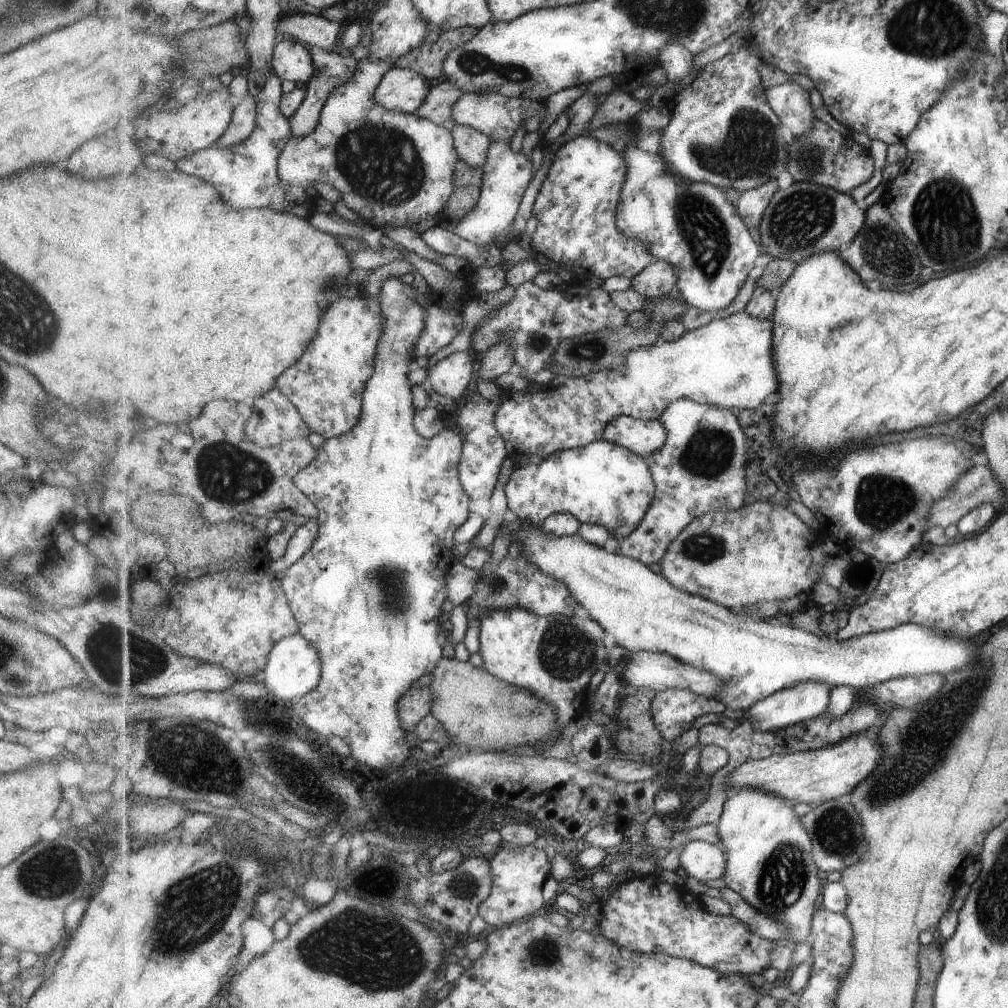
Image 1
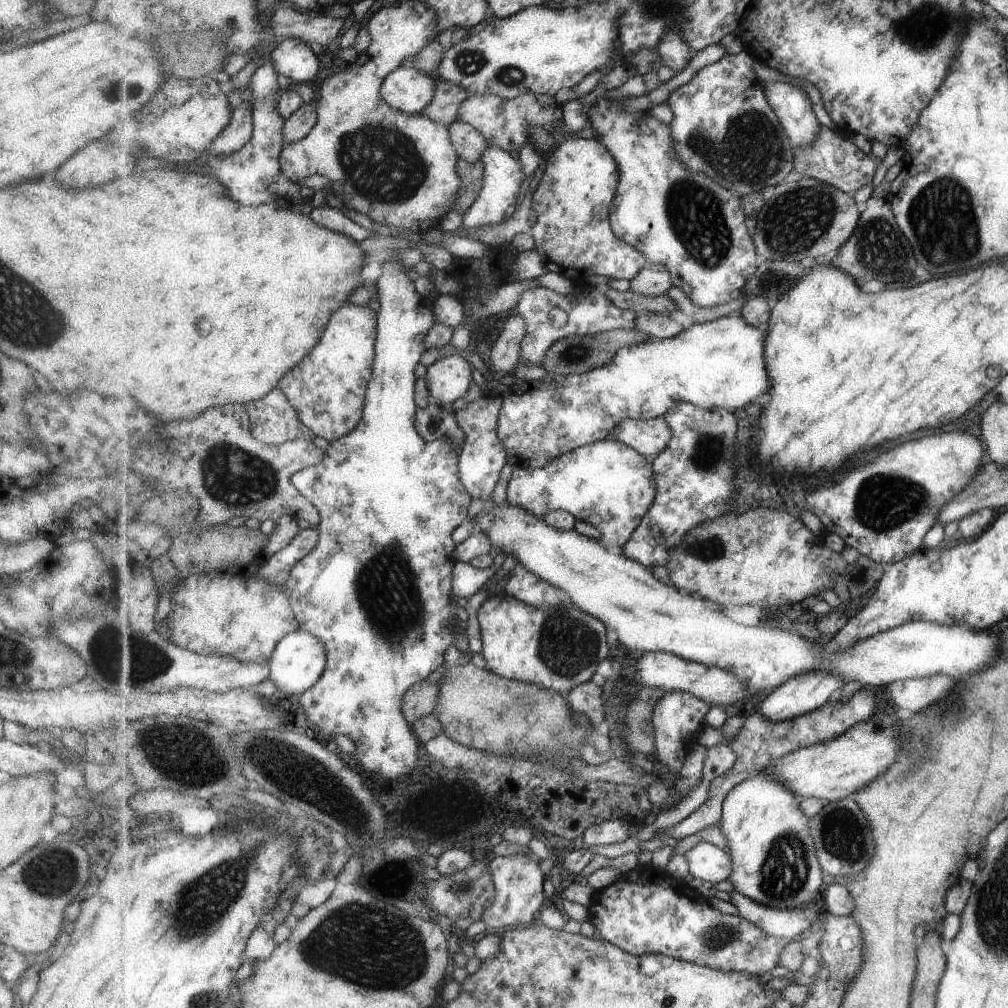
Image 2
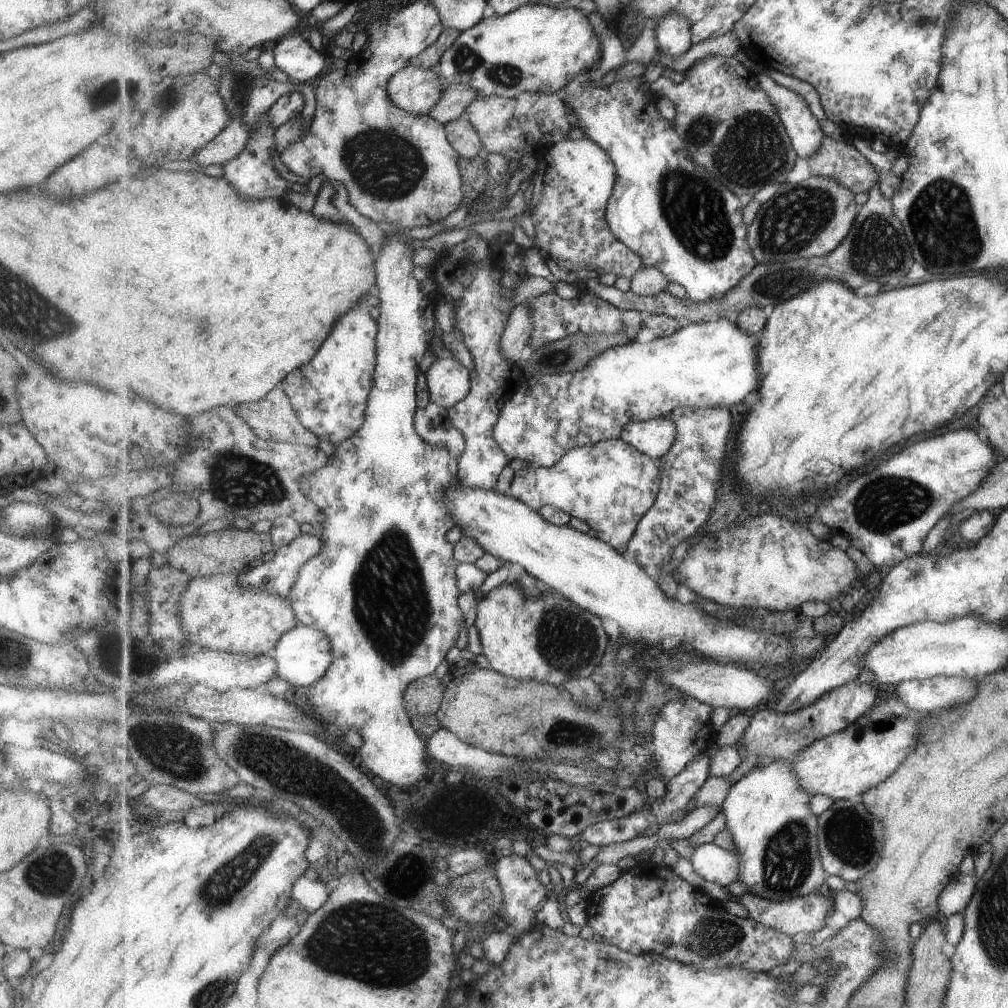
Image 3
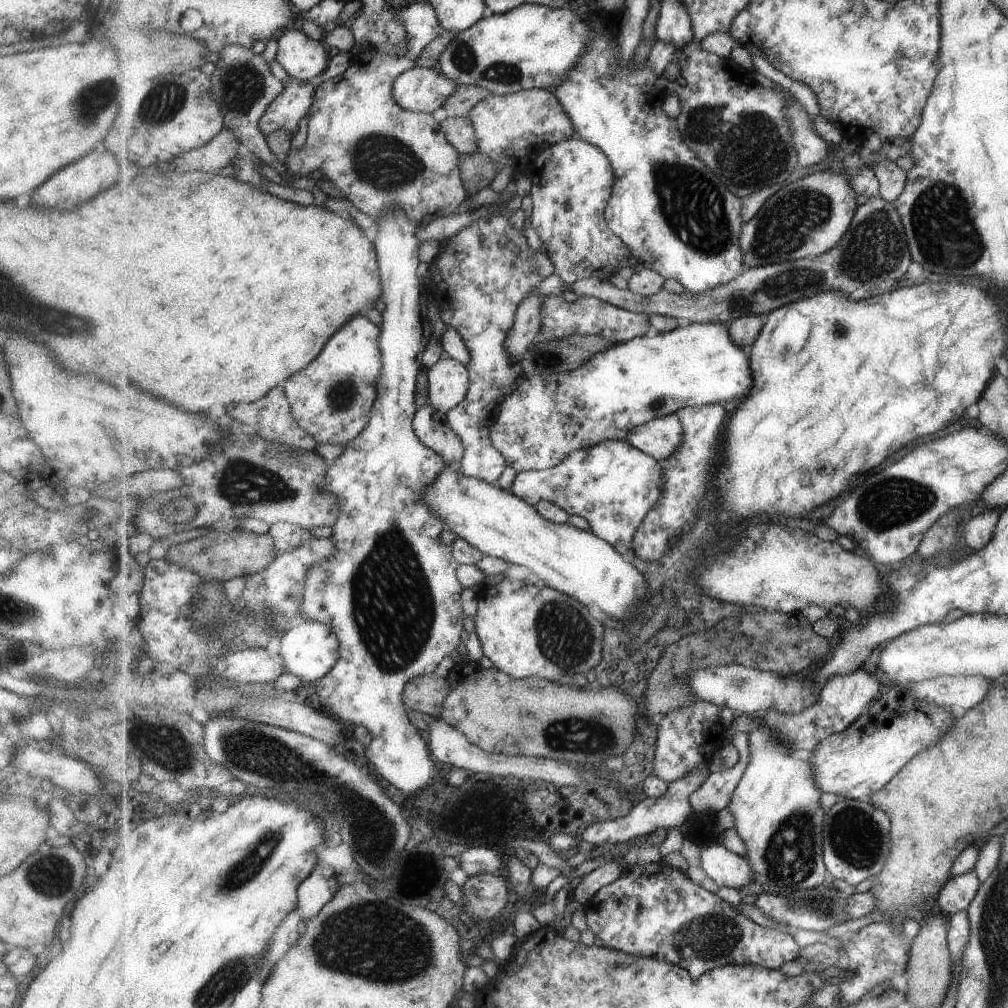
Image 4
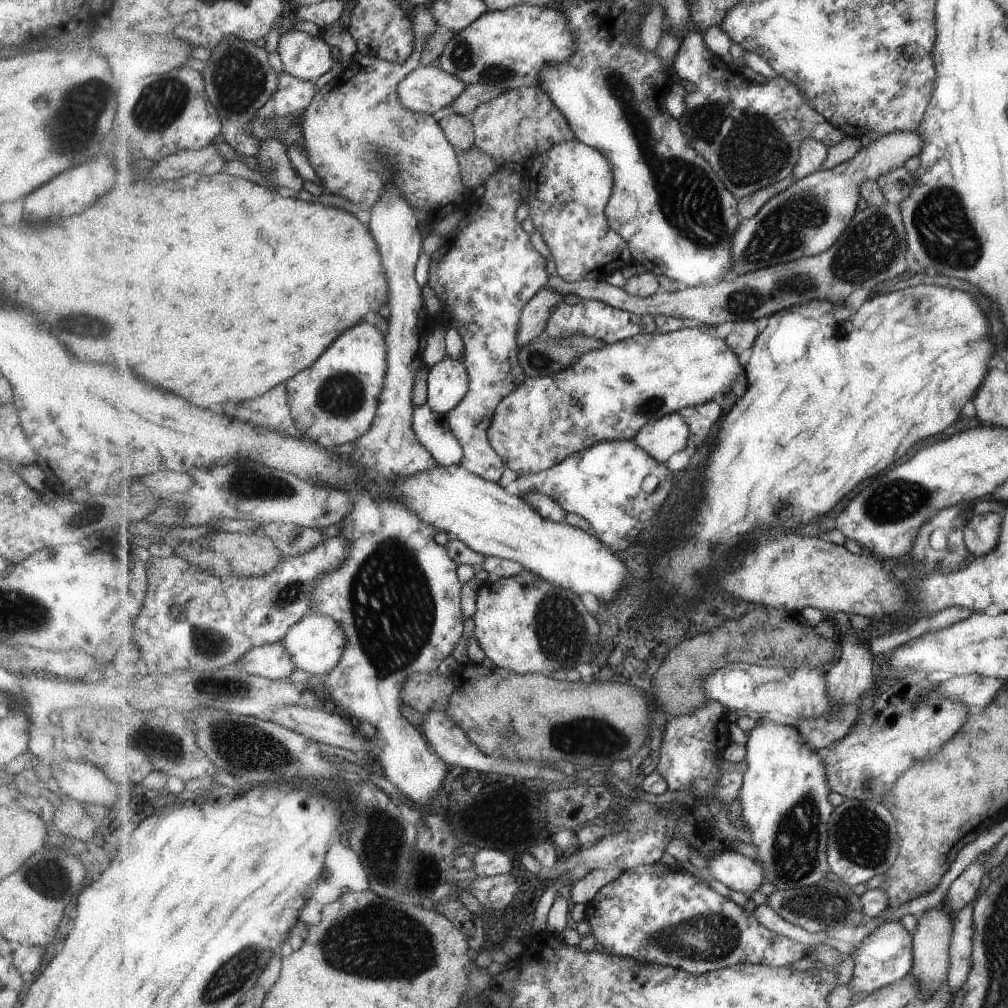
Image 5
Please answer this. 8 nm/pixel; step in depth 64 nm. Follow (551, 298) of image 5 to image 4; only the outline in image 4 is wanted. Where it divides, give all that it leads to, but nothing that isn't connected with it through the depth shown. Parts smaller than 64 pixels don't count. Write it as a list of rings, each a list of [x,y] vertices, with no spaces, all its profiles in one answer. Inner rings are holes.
[[[545,295],[528,296],[517,309],[515,324],[509,331],[509,350],[519,359],[540,339],[542,332],[542,308]]]

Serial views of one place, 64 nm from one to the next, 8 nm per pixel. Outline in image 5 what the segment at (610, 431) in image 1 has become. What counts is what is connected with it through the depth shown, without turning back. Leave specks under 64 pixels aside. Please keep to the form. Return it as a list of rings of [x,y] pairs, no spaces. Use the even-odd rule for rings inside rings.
[[[674,412],[645,425],[634,441],[659,462],[667,462],[673,454],[687,448],[691,434],[684,416],[680,412]]]

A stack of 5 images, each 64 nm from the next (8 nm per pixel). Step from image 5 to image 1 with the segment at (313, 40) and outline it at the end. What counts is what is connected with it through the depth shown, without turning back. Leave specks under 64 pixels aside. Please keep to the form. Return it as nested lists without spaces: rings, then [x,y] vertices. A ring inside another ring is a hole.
[[[282,37],[275,45],[272,65],[279,78],[304,87],[317,73],[309,47],[288,37]]]

